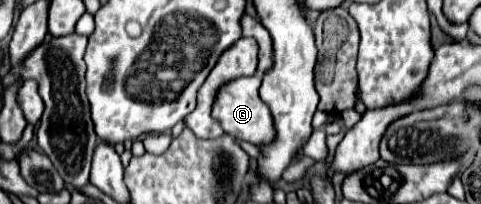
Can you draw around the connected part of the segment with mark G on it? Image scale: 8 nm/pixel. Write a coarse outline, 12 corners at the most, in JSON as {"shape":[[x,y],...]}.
{"shape":[[259,76],[219,90],[213,118],[255,146],[275,140]]}

